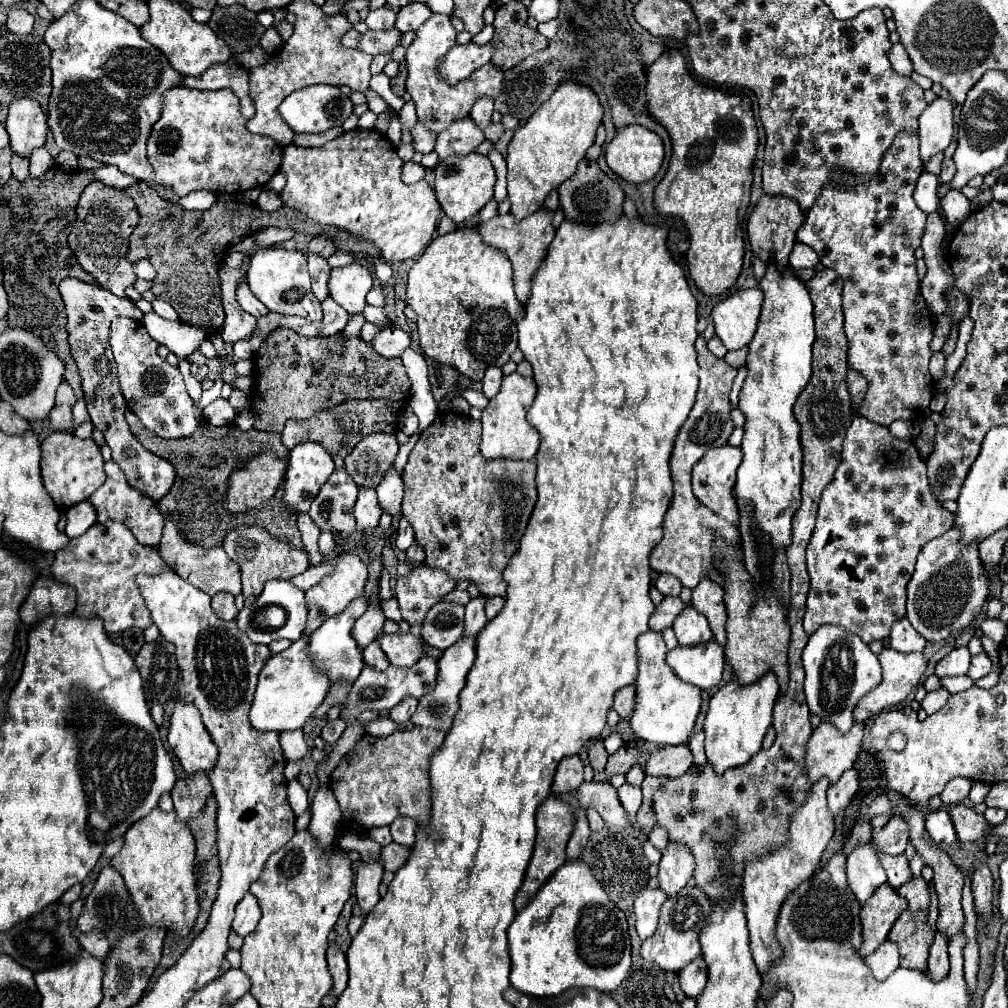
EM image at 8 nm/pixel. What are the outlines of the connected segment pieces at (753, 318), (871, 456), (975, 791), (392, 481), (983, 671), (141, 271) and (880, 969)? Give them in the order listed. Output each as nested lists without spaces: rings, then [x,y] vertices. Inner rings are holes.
[[[759,288],[737,290],[715,304],[711,312],[715,334],[727,350],[745,348],[753,340],[761,306],[763,292]]]
[[[855,416],[843,440],[841,456],[833,482],[823,490],[815,532],[807,546],[811,590],[803,626],[811,636],[823,624],[839,624],[845,630],[859,634],[865,644],[871,644],[875,640],[885,640],[893,622],[905,618],[907,584],[919,550],[953,526],[953,514],[933,500],[925,474],[925,460],[919,456],[911,438],[897,438],[895,458],[895,436],[889,428],[863,416]]]
[[[973,782],[971,792],[969,792],[969,798],[973,800],[973,804],[983,802],[985,796],[987,796],[987,792],[989,792],[989,788],[991,788],[991,784],[985,784],[985,782]]]
[[[391,466],[387,476],[383,476],[381,484],[375,488],[377,496],[379,496],[379,504],[385,512],[389,512],[391,516],[395,516],[397,512],[401,512],[401,500],[403,500],[403,474]]]
[[[981,654],[981,656],[973,656],[973,660],[971,660],[971,668],[969,668],[967,676],[969,676],[971,680],[979,680],[979,678],[987,676],[989,670],[991,670],[991,660],[989,660],[985,654]]]
[[[139,260],[139,262],[135,262],[135,274],[137,274],[137,278],[141,278],[141,280],[153,280],[153,278],[155,278],[155,270],[151,268],[149,260]]]
[[[883,942],[873,954],[867,956],[867,964],[875,978],[885,980],[891,972],[899,968],[899,950],[895,948],[895,942]]]

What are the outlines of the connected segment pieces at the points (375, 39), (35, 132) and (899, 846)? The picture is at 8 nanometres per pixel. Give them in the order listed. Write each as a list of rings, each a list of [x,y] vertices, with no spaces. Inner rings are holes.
[[[369,30],[361,36],[361,42],[359,42],[359,50],[361,52],[367,52],[371,56],[375,54],[387,54],[391,52],[397,44],[401,42],[401,32],[399,30]]]
[[[15,98],[9,104],[5,128],[11,138],[11,150],[19,156],[29,156],[45,144],[47,116],[33,98]]]
[[[893,816],[887,826],[875,828],[873,830],[873,842],[885,854],[891,854],[891,856],[903,854],[907,848],[907,842],[909,842],[909,834],[907,834],[907,826],[905,826],[903,818]]]

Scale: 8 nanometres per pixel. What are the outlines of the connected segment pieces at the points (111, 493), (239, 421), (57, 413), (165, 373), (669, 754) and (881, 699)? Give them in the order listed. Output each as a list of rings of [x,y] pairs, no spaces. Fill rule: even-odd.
[[[105,462],[105,474],[107,474],[107,480],[103,482],[103,486],[93,492],[93,496],[89,498],[91,504],[95,506],[97,510],[97,522],[105,522],[105,520],[117,520],[121,524],[125,524],[133,536],[137,538],[139,544],[143,546],[157,546],[159,540],[161,540],[161,532],[163,532],[163,524],[165,524],[165,518],[161,516],[159,508],[155,502],[147,500],[145,496],[141,496],[139,492],[135,492],[127,480],[125,480],[125,474],[123,470],[113,462]]]
[[[243,410],[243,412],[239,412],[235,416],[235,426],[239,426],[241,430],[255,430],[255,422],[253,420],[255,418],[251,416],[251,412],[249,410]]]
[[[55,406],[49,414],[51,426],[53,430],[61,430],[61,432],[71,432],[71,406]]]
[[[127,317],[115,318],[111,322],[111,348],[119,368],[121,392],[129,410],[137,414],[143,426],[165,440],[191,436],[199,428],[201,408],[197,408],[187,396],[177,368],[157,356],[157,342],[151,340],[143,324]]]
[[[687,744],[665,746],[663,750],[649,754],[645,772],[657,778],[671,778],[671,776],[683,776],[691,766],[693,766],[693,756]]]
[[[883,648],[883,652],[879,654],[879,662],[881,662],[881,668],[883,668],[883,682],[875,690],[871,690],[869,694],[865,694],[859,700],[859,704],[855,706],[853,716],[855,716],[857,724],[867,724],[877,714],[881,714],[883,710],[901,704],[919,686],[919,680],[925,674],[925,668],[927,668],[927,656],[923,652],[903,654],[903,652],[895,652],[893,648]]]

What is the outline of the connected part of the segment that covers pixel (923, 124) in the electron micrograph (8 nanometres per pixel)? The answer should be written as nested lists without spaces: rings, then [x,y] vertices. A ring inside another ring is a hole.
[[[935,98],[919,116],[921,160],[943,152],[953,138],[953,104],[947,98]]]

